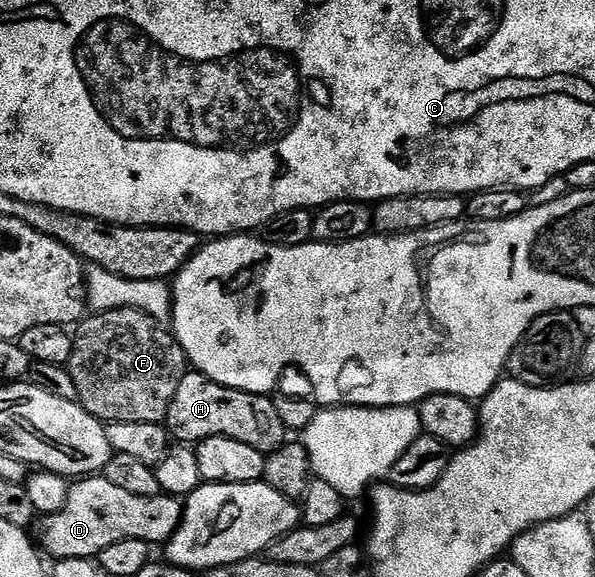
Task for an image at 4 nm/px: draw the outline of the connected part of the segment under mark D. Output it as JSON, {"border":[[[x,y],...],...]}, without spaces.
{"border":[[[103,474],[86,476],[70,487],[67,506],[63,506],[63,510],[40,517],[39,548],[46,557],[53,556],[54,561],[59,561],[67,558],[93,560],[100,557],[107,546],[127,538],[139,538],[150,546],[161,546],[175,534],[182,507],[182,501],[176,496],[130,494],[128,490],[107,482]]]}

